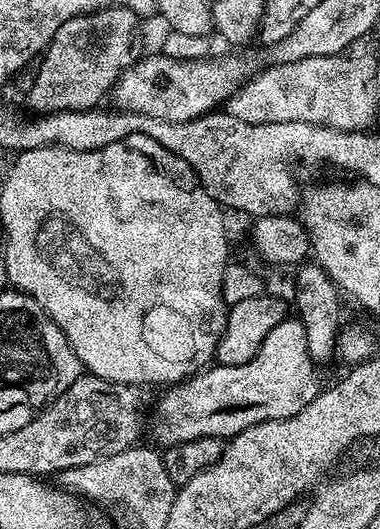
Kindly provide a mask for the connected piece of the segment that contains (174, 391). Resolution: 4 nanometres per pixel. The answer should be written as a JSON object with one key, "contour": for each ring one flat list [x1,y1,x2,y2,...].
{"contour":[[285,319,272,328,250,362,242,366,218,363,169,386,159,401,157,398,148,421,149,432,154,432,162,447,201,437,229,439,256,423,291,417,308,407,318,397,320,384,302,322,293,320]]}

